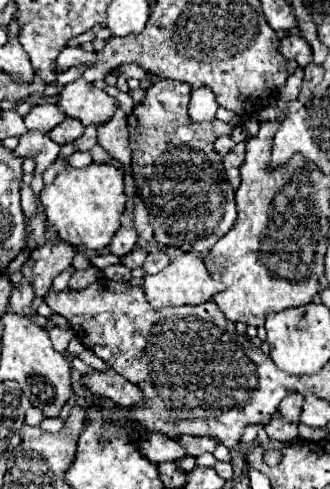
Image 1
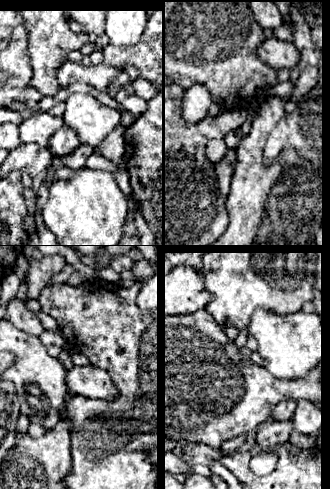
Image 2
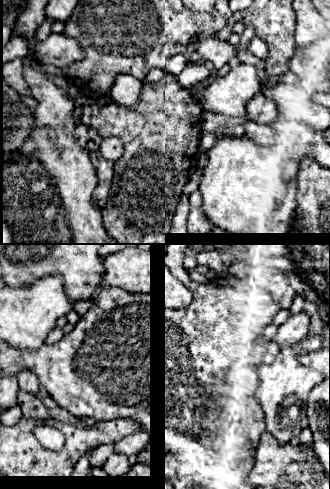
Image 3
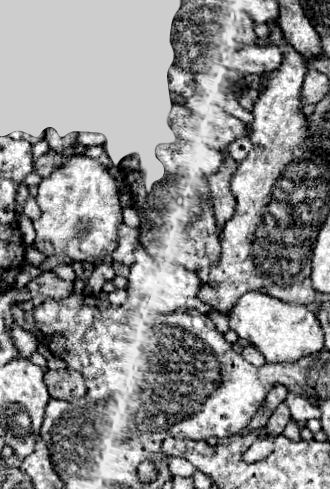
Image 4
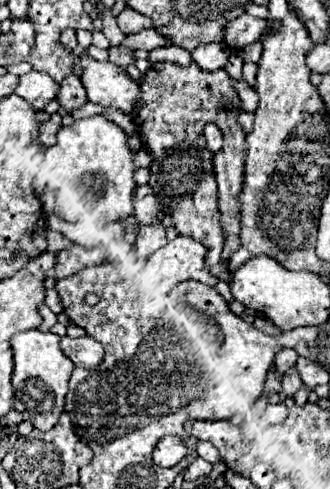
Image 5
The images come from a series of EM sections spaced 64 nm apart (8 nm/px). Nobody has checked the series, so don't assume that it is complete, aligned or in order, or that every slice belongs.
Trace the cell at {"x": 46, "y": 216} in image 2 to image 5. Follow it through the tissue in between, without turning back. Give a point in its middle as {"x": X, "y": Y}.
{"x": 93, "y": 169}

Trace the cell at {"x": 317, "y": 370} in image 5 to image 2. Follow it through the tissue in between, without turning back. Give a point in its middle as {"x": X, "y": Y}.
{"x": 308, "y": 419}

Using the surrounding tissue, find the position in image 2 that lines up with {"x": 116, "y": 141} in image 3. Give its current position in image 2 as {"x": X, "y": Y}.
{"x": 210, "y": 147}

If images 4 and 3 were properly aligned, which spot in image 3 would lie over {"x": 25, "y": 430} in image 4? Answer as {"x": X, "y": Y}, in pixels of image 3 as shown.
{"x": 281, "y": 429}

